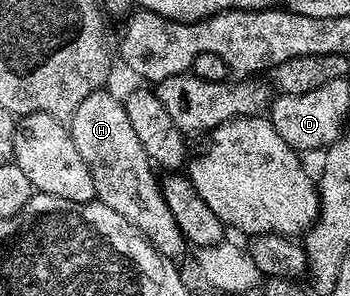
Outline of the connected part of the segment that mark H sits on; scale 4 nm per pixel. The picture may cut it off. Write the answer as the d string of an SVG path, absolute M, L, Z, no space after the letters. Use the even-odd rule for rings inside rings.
M101 88L85 95L81 107L73 111L69 119L73 147L77 147L81 159L85 159L85 167L89 167L89 175L93 175L98 201L117 211L125 223L137 227L140 235L162 257L176 259L185 250L183 233L177 227L177 219L173 219L173 211L169 211L169 203L165 203L160 178L155 178L151 171L153 162L145 155L145 147L141 147L129 123L129 115L125 115L122 100L107 92Z

